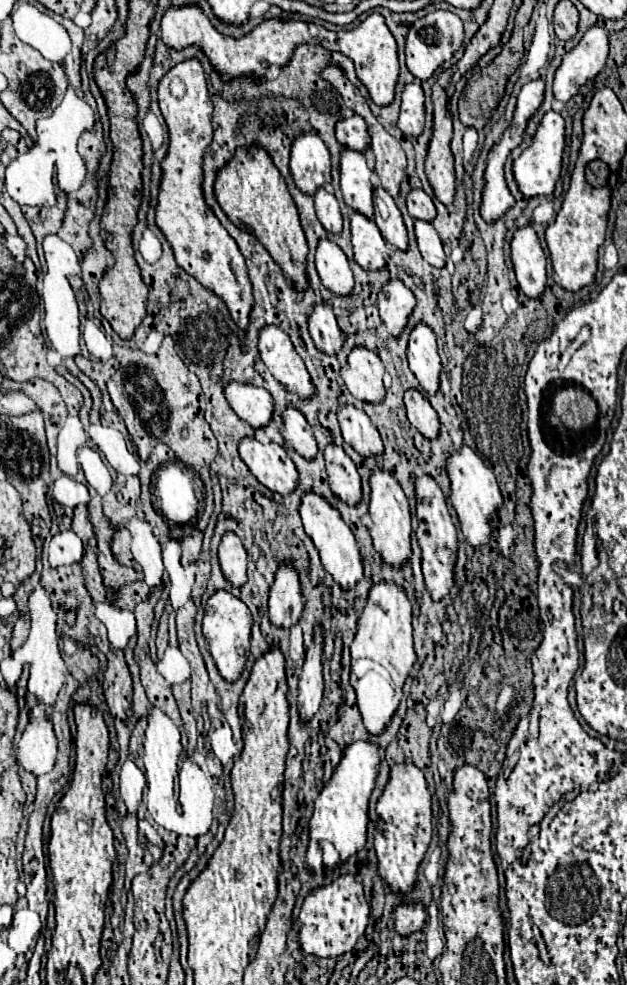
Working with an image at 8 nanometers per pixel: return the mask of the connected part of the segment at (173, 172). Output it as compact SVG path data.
M196 58L174 66L158 86L160 110L168 124L170 148L162 162L162 184L158 194L156 224L172 244L176 262L190 276L194 276L206 290L224 300L232 320L238 326L238 336L244 338L254 308L252 284L246 262L234 238L214 216L202 194L202 160L212 142L212 100L206 86L206 76Z

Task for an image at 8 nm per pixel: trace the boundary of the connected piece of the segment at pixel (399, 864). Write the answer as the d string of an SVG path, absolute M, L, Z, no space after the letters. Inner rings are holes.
M396 764L390 774L376 812L380 816L378 830L374 836L374 850L378 856L378 874L390 886L394 894L408 894L416 886L418 866L432 840L432 812L430 792L422 770L414 764Z

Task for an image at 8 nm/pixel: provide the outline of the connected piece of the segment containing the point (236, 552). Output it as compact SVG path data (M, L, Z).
M230 532L222 538L218 548L218 558L224 578L234 588L240 588L246 582L246 550L236 534Z

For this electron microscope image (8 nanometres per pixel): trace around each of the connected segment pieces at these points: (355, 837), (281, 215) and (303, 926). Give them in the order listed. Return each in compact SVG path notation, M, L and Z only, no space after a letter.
M354 742L344 750L340 766L332 774L332 782L320 792L310 818L310 846L306 854L306 870L322 870L322 842L328 840L340 854L340 864L366 846L366 824L368 824L368 800L376 780L376 766L380 762L378 746L372 742Z
M258 146L236 150L234 158L218 172L214 194L230 222L240 230L252 234L282 268L286 280L294 286L294 290L304 292L310 286L306 274L308 242L300 226L296 204L286 190L284 178L280 176L276 166L272 166L268 152Z
M350 874L338 876L332 884L316 888L304 900L298 916L302 950L314 956L342 956L344 952L350 952L368 926L368 914L370 906L364 898L362 884Z

